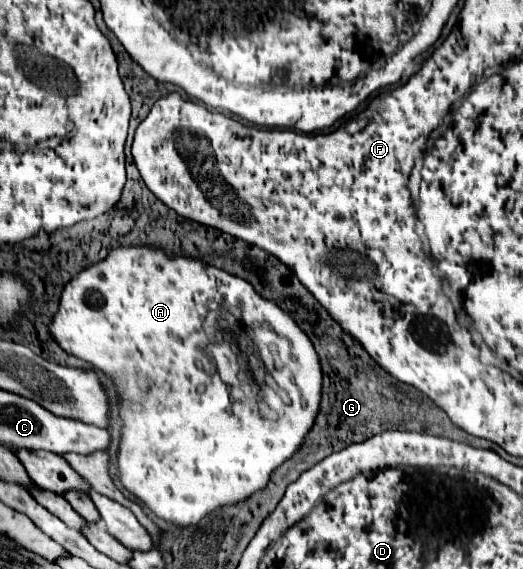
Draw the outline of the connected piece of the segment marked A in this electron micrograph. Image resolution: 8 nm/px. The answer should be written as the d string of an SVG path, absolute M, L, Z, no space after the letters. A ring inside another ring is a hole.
M121 246L121 248L115 248L115 250L109 252L109 256L103 262L97 262L97 264L85 268L77 278L73 278L63 288L59 312L55 314L49 330L51 330L53 338L57 340L57 344L67 354L77 356L77 358L93 364L93 368L99 368L99 370L107 372L107 375L113 379L119 397L120 417L125 422L123 436L121 436L121 446L119 446L119 474L121 474L119 478L121 478L121 484L129 492L133 492L141 502L147 502L147 506L159 518L175 524L175 526L197 524L201 518L205 518L207 514L211 514L215 508L241 502L241 500L249 498L253 492L265 488L271 472L277 466L281 466L287 458L291 458L293 452L297 452L297 448L303 444L303 438L311 430L311 426L315 422L315 416L317 416L317 410L319 410L319 400L321 400L321 368L319 368L317 354L315 354L313 344L307 338L307 334L301 328L297 328L295 320L287 312L283 312L275 302L261 298L253 290L253 286L249 282L245 282L245 280L241 280L237 276L231 276L225 270L219 270L215 266L209 266L209 264L203 264L199 260L193 260L193 258L167 256L163 250L149 248L149 246ZM223 306L235 306L232 309L239 309L237 318L241 322L241 338L237 345L240 349L240 355L246 357L249 362L253 378L261 390L259 398L269 400L269 404L273 404L273 408L277 408L277 431L268 431L268 426L260 426L260 417L258 414L255 417L250 417L252 413L249 412L244 412L243 414L245 404L235 404L233 401L247 400L243 390L238 386L234 386L233 396L231 396L229 386L222 381L217 371L213 354L207 349L207 338L205 338L205 332L203 332L202 328L203 322L209 310L223 308Z

